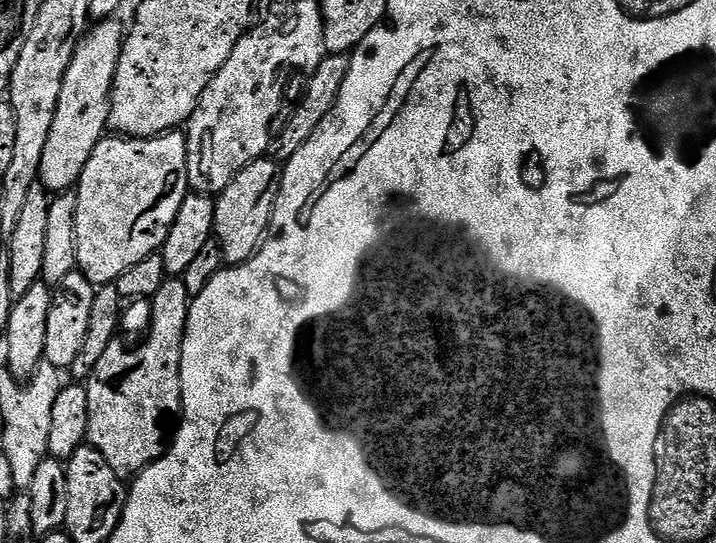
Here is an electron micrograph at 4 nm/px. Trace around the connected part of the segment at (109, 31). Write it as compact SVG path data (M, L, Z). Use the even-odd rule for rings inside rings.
M109 18L89 27L81 36L74 58L66 70L58 110L54 114L54 126L50 126L50 138L46 138L46 150L42 150L39 183L43 184L49 193L59 194L75 189L80 183L82 170L86 170L86 162L90 162L90 154L94 154L94 146L98 146L98 142L106 135L108 111L112 105L112 83L120 61L120 51L124 49L126 32L125 25L120 25L118 21L119 19Z

